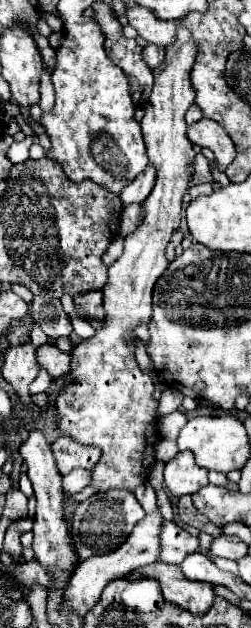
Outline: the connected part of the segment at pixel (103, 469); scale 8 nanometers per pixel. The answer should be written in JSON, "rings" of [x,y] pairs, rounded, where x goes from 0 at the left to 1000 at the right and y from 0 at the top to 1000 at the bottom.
{"rings":[[[725,37],[701,40],[701,65],[661,75],[661,91],[645,97],[645,107],[614,113],[614,142],[598,148],[598,174],[574,174],[574,189],[566,189],[566,215],[582,225],[598,263],[622,269],[622,291],[582,317],[566,323],[566,352],[558,358],[494,377],[494,403],[470,416],[454,416],[430,425],[430,451],[406,460],[414,467],[414,518],[382,524],[382,533],[359,540],[327,540],[311,549],[287,556],[287,575],[279,575],[279,594],[255,610],[255,623],[223,632],[215,648],[231,658],[231,686],[311,705],[335,709],[375,709],[406,718],[406,728],[375,740],[367,753],[367,775],[382,782],[430,782],[430,779],[502,779],[534,782],[550,772],[582,769],[590,750],[622,734],[622,705],[645,699],[629,686],[629,639],[614,635],[614,610],[590,597],[574,597],[542,578],[534,559],[542,559],[542,533],[502,543],[502,530],[542,527],[558,518],[590,514],[606,505],[606,460],[629,441],[653,435],[669,425],[661,412],[661,393],[677,387],[685,371],[717,358],[717,339],[725,339],[725,311],[757,298],[773,285],[773,272],[749,269],[757,260],[773,260],[781,244],[765,240],[765,228],[741,218],[741,193],[733,183],[749,170],[773,164],[781,151],[765,145],[757,132],[757,113],[781,94],[781,72],[765,65],[757,46],[725,43]]]}

